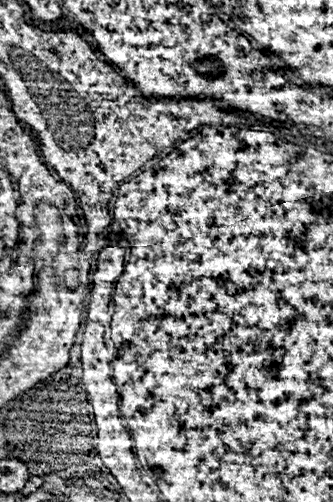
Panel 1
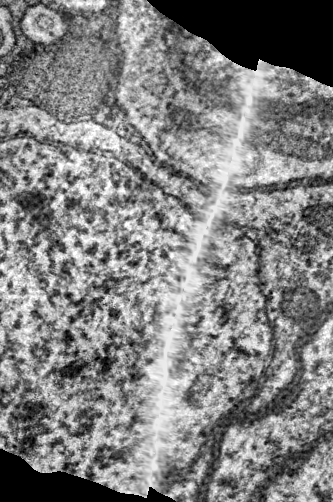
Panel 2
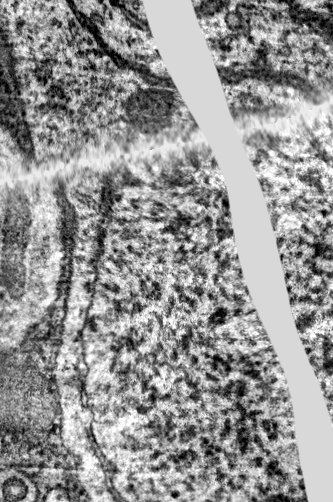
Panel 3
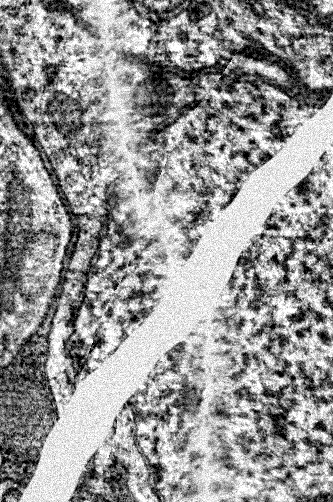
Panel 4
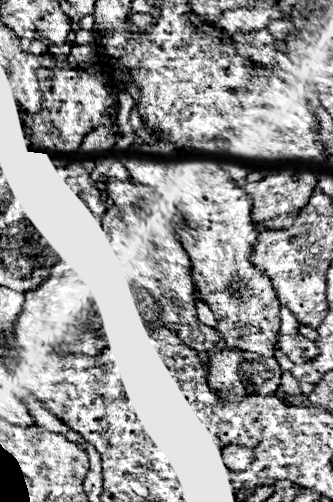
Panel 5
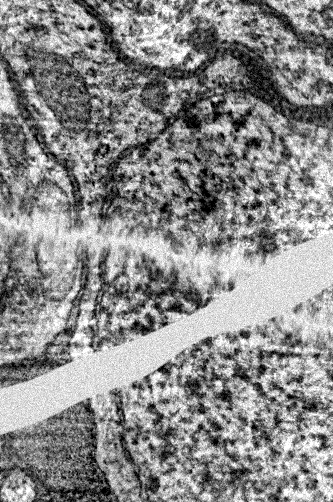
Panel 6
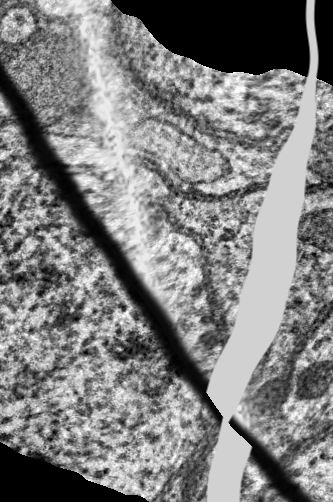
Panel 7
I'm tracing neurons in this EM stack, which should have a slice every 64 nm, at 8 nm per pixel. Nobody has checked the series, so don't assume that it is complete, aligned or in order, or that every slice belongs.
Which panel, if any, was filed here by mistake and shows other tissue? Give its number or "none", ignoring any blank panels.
5

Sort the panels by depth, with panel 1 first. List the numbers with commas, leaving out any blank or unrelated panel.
1, 7, 6, 2, 4, 3

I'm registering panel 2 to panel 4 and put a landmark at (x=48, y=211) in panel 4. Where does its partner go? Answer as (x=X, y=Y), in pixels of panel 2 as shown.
(x=261, y=167)

